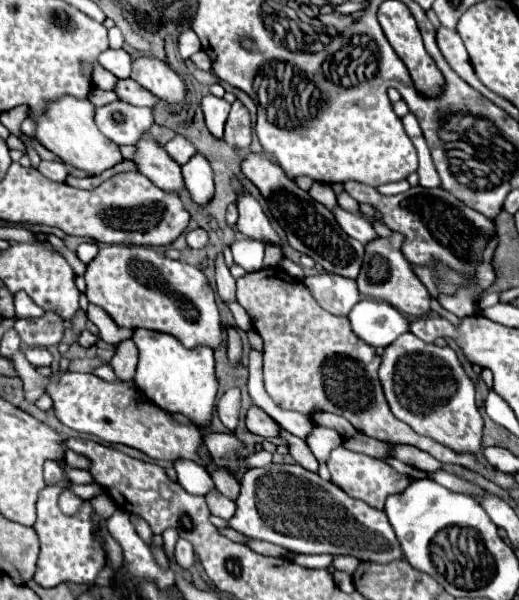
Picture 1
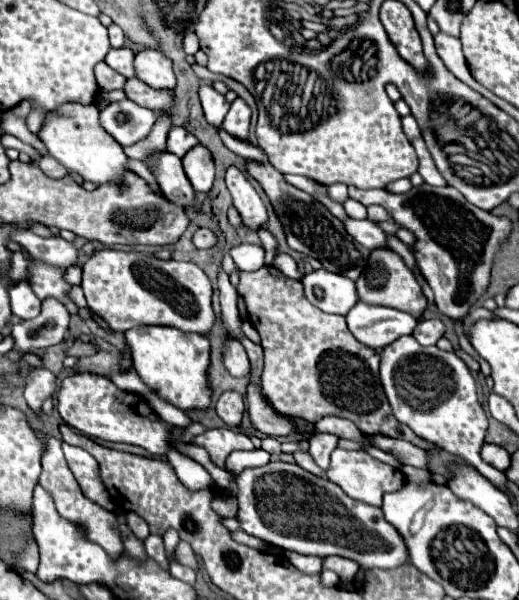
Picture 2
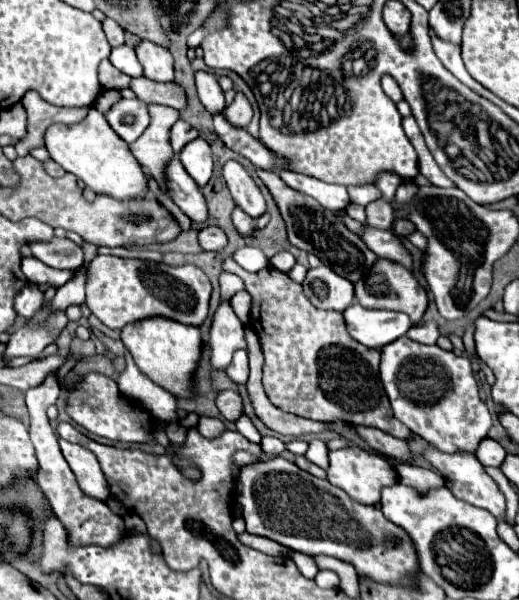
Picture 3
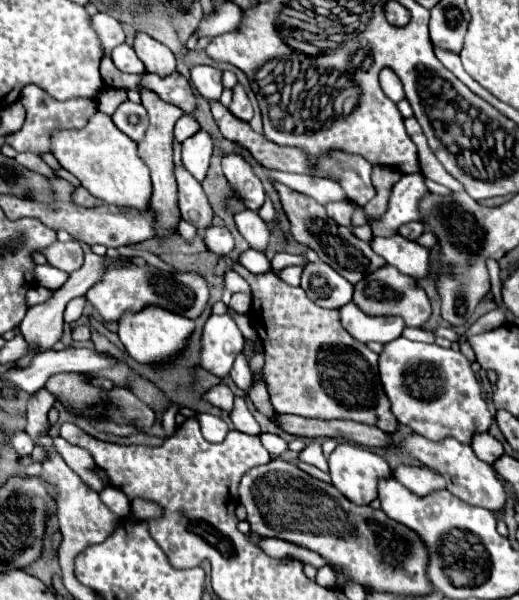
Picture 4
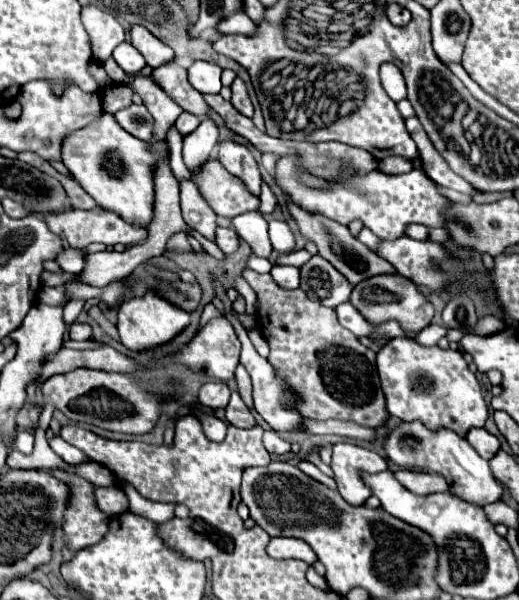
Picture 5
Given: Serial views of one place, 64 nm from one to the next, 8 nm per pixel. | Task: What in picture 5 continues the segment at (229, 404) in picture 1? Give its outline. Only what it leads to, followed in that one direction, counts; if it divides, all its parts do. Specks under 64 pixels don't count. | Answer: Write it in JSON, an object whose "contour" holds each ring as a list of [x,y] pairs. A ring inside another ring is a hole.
{"contour":[[[210,382],[200,388],[200,404],[206,408],[226,408],[230,400],[230,388],[224,382]]]}

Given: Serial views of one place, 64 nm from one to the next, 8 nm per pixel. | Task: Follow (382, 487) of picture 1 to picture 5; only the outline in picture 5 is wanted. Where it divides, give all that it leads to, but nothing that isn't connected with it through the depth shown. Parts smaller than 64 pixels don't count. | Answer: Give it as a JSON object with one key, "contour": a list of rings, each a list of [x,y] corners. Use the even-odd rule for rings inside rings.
{"contour":[[[340,442],[334,446],[330,468],[334,472],[334,480],[342,498],[352,506],[360,506],[368,500],[368,496],[372,496],[372,490],[364,484],[362,474],[384,472],[388,464],[372,450]]]}

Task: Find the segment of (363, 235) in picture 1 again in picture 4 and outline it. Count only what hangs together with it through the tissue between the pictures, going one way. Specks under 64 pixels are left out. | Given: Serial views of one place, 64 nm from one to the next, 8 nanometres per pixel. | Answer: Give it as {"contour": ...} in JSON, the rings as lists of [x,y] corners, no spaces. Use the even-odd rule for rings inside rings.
{"contour":[[[374,236],[372,248],[380,254],[388,264],[396,266],[402,274],[408,274],[416,280],[428,276],[430,272],[430,258],[428,250],[420,244],[406,240],[402,236]]]}

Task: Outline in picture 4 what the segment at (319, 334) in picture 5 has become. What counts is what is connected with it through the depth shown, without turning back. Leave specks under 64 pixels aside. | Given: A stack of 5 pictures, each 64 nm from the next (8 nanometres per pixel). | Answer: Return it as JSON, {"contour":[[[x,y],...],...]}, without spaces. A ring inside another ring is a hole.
{"contour":[[[238,262],[232,264],[232,270],[238,272],[250,284],[252,290],[250,322],[264,346],[264,382],[268,382],[268,394],[272,396],[272,406],[276,408],[276,412],[322,420],[360,420],[362,424],[378,426],[388,434],[398,432],[398,422],[390,412],[390,402],[378,378],[378,354],[374,354],[366,344],[360,344],[342,328],[338,310],[324,310],[316,306],[312,300],[308,300],[302,288],[286,284],[272,270],[264,274],[252,274]]]}

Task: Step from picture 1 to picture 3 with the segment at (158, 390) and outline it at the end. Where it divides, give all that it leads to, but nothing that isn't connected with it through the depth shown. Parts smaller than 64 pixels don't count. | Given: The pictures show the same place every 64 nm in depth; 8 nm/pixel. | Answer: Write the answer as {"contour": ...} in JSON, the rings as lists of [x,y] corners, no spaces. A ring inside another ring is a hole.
{"contour":[[[146,318],[122,328],[122,342],[130,350],[136,366],[154,384],[176,398],[194,398],[194,374],[202,358],[202,336],[194,326],[186,326],[168,318]]]}

